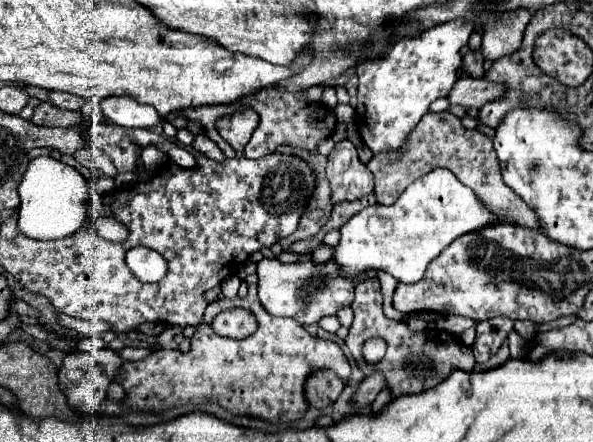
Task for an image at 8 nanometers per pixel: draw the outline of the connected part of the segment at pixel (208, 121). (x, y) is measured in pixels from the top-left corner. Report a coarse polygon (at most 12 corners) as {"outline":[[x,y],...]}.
{"outline":[[228,106],[190,108],[190,120],[202,122],[208,136],[220,146],[226,158],[234,148],[218,134],[216,122],[234,114]]}

